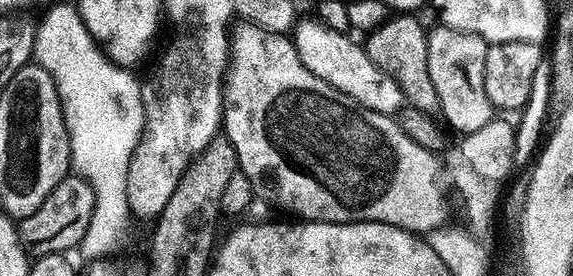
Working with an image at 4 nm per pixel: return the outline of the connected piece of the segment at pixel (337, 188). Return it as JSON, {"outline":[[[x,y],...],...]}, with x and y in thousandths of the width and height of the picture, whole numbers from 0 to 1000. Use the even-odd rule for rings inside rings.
{"outline":[[[457,94],[443,98],[424,101],[417,120],[412,112],[407,130],[407,221],[401,228],[400,279],[393,297],[393,362],[396,373],[393,391],[393,493],[410,529],[415,620],[426,623],[438,649],[447,699],[457,721],[461,710],[462,721],[489,739],[497,764],[510,768],[515,779],[510,786],[529,804],[569,804],[572,812],[653,804],[656,812],[684,812],[726,848],[745,848],[738,841],[752,848],[771,830],[775,822],[771,812],[787,783],[791,707],[784,699],[782,674],[768,652],[764,598],[759,594],[759,580],[750,576],[745,554],[738,551],[738,533],[726,533],[728,511],[719,504],[709,460],[689,478],[689,493],[675,493],[675,478],[682,478],[682,449],[668,449],[668,435],[661,435],[661,406],[630,384],[616,355],[609,355],[609,341],[574,312],[574,297],[553,283],[546,268],[546,254],[539,254],[532,239],[532,225],[525,225],[522,185],[517,181],[513,141],[506,127],[490,116],[469,116]],[[682,536],[689,536],[689,609],[682,609],[682,594],[675,594],[675,609],[668,609],[668,551],[675,551],[675,565],[682,565]]]}

